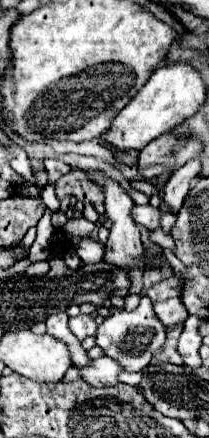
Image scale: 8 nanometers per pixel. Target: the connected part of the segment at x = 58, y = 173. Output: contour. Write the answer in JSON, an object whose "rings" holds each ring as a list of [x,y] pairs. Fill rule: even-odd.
{"rings":[[[43,160],[43,164],[45,164],[45,170],[49,172],[49,182],[51,184],[55,184],[63,174],[67,174],[71,170],[71,166],[61,162],[61,160]]]}

